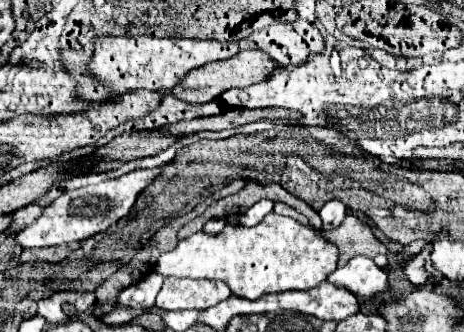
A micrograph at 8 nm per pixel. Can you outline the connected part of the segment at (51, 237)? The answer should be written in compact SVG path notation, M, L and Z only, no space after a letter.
M160 167L158 169L136 169L116 179L102 181L98 185L88 185L88 187L74 189L74 191L66 191L54 203L44 207L44 213L30 227L22 229L16 235L16 241L22 247L30 247L30 249L32 247L54 247L54 245L66 245L72 241L82 241L100 231L106 231L112 223L128 215L138 193L160 173L162 173Z

